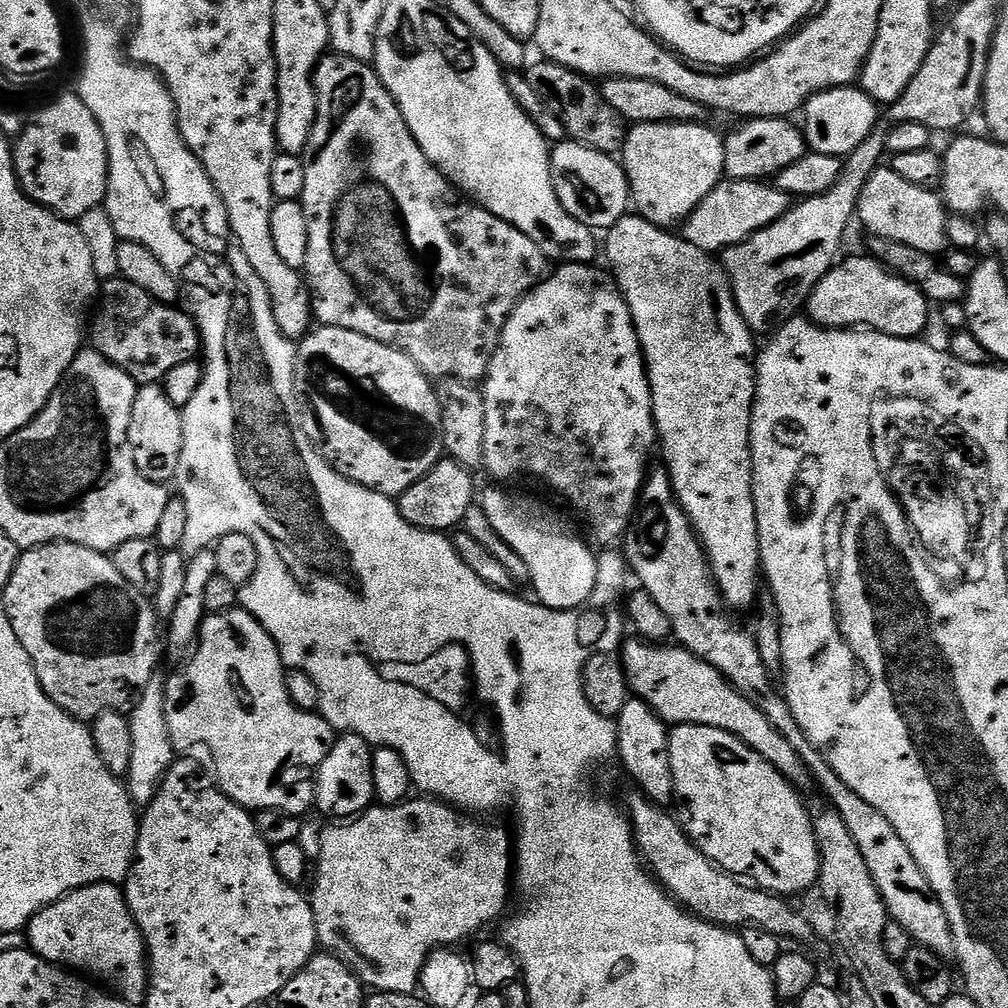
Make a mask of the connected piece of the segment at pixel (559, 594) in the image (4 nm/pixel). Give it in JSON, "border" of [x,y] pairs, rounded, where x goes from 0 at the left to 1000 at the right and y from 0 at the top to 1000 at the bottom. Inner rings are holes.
{"border":[[[488,483],[492,484],[484,484],[480,488],[480,497],[478,497],[480,509],[482,514],[486,514],[486,522],[490,522],[490,526],[494,526],[498,534],[502,534],[510,550],[514,550],[514,554],[522,558],[524,575],[529,585],[532,586],[531,594],[542,603],[553,603],[554,605],[580,602],[593,573],[592,549],[583,545],[584,537],[582,535],[579,537],[569,525],[563,524],[562,517],[540,508],[538,501],[527,500],[524,496],[511,496],[506,489],[496,485],[499,483]]]}

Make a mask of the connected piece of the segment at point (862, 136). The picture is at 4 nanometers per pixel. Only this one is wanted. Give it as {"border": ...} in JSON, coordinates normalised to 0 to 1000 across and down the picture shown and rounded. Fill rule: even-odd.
{"border":[[[838,85],[824,87],[804,96],[796,108],[797,115],[798,135],[805,150],[840,157],[847,149],[851,149],[851,145],[855,145],[855,141],[859,141],[859,137],[863,137],[863,133],[874,118],[875,111],[869,100],[865,99],[863,93],[859,93],[856,87]]]}

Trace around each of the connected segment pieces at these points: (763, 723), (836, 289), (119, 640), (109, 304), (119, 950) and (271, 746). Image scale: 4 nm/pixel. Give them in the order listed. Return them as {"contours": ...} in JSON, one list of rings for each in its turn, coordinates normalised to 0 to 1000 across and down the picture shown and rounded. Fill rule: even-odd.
{"contours":[[[[623,633],[618,636],[617,654],[619,668],[623,674],[626,689],[633,694],[640,694],[659,713],[664,720],[688,718],[704,720],[722,726],[744,744],[748,744],[768,764],[772,764],[782,773],[783,778],[791,783],[806,782],[806,767],[796,756],[792,744],[768,724],[764,712],[744,696],[723,677],[722,674],[704,657],[690,651],[684,643],[671,637],[644,637],[638,633]]],[[[845,254],[825,263],[825,267],[810,281],[810,286],[802,294],[801,316],[815,325],[852,323],[880,333],[912,334],[913,328],[921,321],[922,298],[909,282],[896,278],[881,269],[872,257],[862,254]]],[[[63,538],[29,544],[21,551],[18,562],[14,562],[14,569],[10,569],[10,577],[2,584],[2,597],[6,601],[10,621],[14,621],[14,629],[18,629],[18,637],[22,637],[22,645],[26,645],[26,649],[30,649],[30,657],[38,669],[42,685],[46,685],[48,691],[62,704],[68,706],[74,714],[90,716],[105,705],[126,703],[132,697],[133,691],[142,686],[146,678],[149,677],[150,671],[160,662],[161,643],[160,640],[158,643],[155,638],[158,635],[160,638],[161,627],[160,624],[159,627],[155,624],[157,608],[152,596],[133,581],[129,581],[129,577],[125,577],[125,573],[121,573],[121,569],[117,569],[117,562],[112,558],[110,551],[94,548],[85,542]]],[[[118,276],[98,283],[97,302],[98,298],[99,307],[89,317],[90,344],[117,367],[129,371],[136,382],[159,381],[173,363],[199,352],[198,327],[182,305],[157,300],[145,288]]],[[[90,877],[66,885],[32,909],[26,922],[26,937],[52,956],[63,957],[79,966],[92,964],[100,977],[106,978],[128,998],[142,997],[147,987],[147,946],[143,928],[131,910],[127,890],[120,878]]],[[[238,601],[229,603],[227,607],[209,608],[203,611],[202,619],[198,623],[198,638],[194,640],[193,647],[180,663],[183,664],[175,672],[172,670],[168,674],[164,685],[165,718],[168,721],[168,728],[173,742],[175,744],[190,744],[193,738],[203,738],[210,745],[210,754],[214,757],[214,766],[212,762],[214,777],[231,796],[240,799],[241,802],[247,804],[275,802],[277,806],[282,806],[285,810],[297,811],[301,811],[302,806],[307,805],[309,807],[313,797],[313,764],[323,752],[323,748],[327,748],[331,737],[331,723],[321,715],[321,711],[317,709],[316,705],[297,702],[290,695],[286,684],[282,654],[278,652],[278,643],[270,636],[266,626]]]]}

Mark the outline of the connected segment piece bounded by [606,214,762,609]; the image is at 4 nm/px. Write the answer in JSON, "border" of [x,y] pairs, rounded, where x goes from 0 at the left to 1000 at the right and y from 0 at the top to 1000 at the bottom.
{"border":[[[620,212],[617,217],[608,226],[602,227],[603,234],[603,262],[607,265],[606,273],[609,275],[609,281],[619,293],[619,299],[623,301],[623,307],[627,313],[627,318],[631,324],[633,331],[633,339],[637,343],[637,352],[639,353],[639,362],[643,364],[643,378],[645,379],[645,391],[647,392],[647,410],[649,411],[649,419],[651,420],[651,432],[653,434],[653,448],[659,451],[657,456],[658,463],[663,466],[663,473],[667,476],[667,481],[671,487],[671,493],[675,497],[675,503],[679,505],[679,509],[685,514],[685,518],[688,522],[691,532],[694,533],[694,539],[698,541],[698,549],[702,551],[702,560],[706,563],[706,572],[710,575],[710,580],[714,582],[714,589],[718,593],[718,598],[723,604],[726,603],[742,603],[751,598],[752,588],[756,583],[756,561],[754,559],[754,531],[752,530],[752,518],[750,517],[750,507],[748,506],[748,490],[746,489],[746,443],[744,442],[744,423],[746,422],[746,401],[750,397],[750,361],[748,358],[752,353],[752,341],[750,345],[751,334],[745,325],[736,315],[736,312],[730,307],[730,297],[726,291],[726,284],[722,280],[722,275],[718,272],[718,267],[713,261],[710,262],[703,251],[692,248],[692,244],[685,244],[685,240],[681,240],[678,233],[672,232],[670,229],[654,226],[653,223],[647,222],[644,218],[639,217],[634,212]]]}

